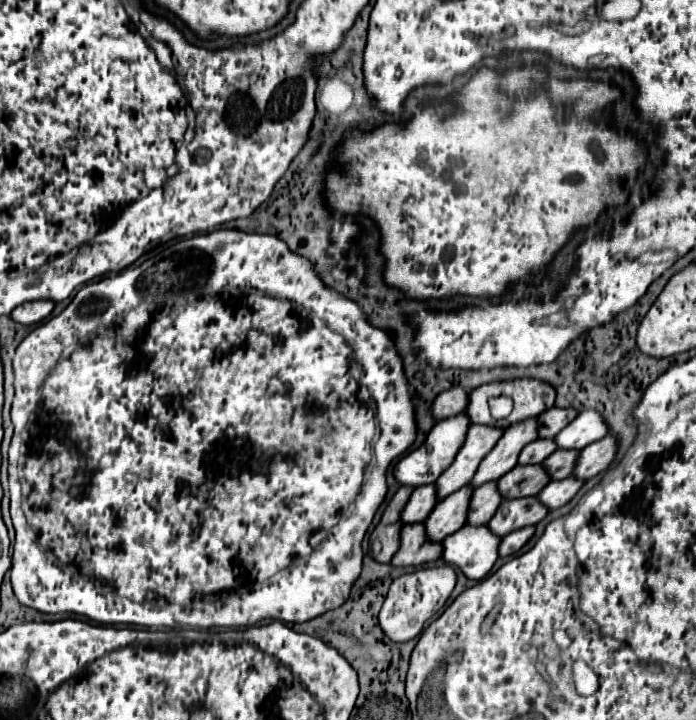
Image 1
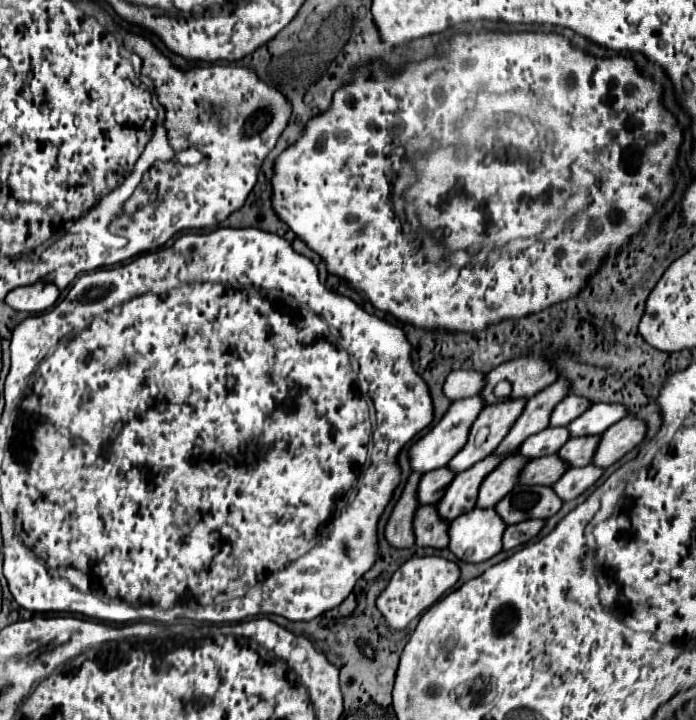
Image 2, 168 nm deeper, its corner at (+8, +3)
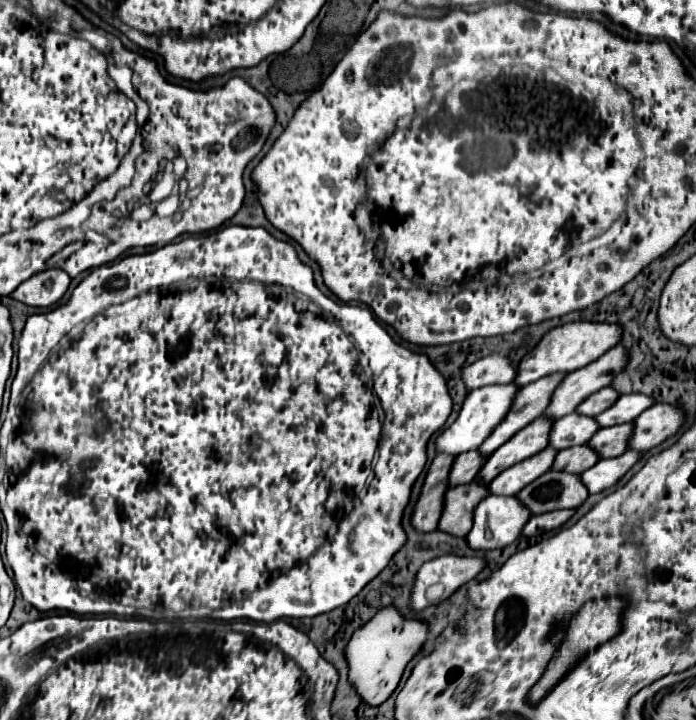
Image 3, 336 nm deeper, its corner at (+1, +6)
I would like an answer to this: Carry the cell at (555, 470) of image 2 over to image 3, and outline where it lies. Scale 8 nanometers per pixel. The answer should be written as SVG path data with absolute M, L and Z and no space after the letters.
M579 445L579 447L569 447L559 451L555 457L553 469L581 475L583 471L591 469L597 461L599 461L597 451L593 451L589 445Z

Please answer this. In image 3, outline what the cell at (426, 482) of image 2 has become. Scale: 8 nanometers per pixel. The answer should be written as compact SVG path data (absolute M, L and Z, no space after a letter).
M467 451L467 453L457 455L457 459L455 459L453 467L451 467L449 483L451 485L469 483L471 479L477 477L477 473L485 465L485 461L487 461L487 455L481 455L479 451Z

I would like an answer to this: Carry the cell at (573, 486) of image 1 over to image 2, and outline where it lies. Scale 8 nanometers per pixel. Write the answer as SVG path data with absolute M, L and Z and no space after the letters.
M582 466L582 468L568 468L562 478L552 484L552 490L556 492L556 496L560 496L562 500L572 500L576 496L580 496L586 488L590 488L600 476L602 476L602 468L596 466Z

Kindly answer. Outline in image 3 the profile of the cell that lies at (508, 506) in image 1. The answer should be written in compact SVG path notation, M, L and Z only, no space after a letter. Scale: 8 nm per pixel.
M547 471L519 491L517 497L533 515L539 515L555 509L575 509L589 497L589 491L579 475Z

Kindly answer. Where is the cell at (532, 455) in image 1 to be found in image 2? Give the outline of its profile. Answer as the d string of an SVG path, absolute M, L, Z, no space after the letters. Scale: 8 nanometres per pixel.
M546 428L534 436L530 436L520 448L518 454L526 458L540 458L548 454L556 454L560 446L568 440L568 430L566 428Z

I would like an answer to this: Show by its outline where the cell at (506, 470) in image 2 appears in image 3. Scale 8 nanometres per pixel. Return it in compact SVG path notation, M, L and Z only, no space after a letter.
M547 447L541 453L509 467L507 471L499 473L491 483L491 493L495 495L517 495L523 487L527 487L531 481L535 481L537 477L541 477L543 473L547 473L555 461L557 449L555 447Z

